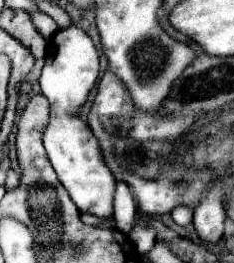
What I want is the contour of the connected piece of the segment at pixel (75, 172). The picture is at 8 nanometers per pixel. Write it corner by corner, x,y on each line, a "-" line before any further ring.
71,25
59,29
47,45
47,57
41,71
41,93
49,99
49,125
43,135
43,145
47,149
49,161
67,189
71,201
81,213
91,213
95,217
113,217
113,197
115,197
115,177
103,163
103,155
97,139
89,127
75,115
79,107
87,101
99,75
99,53
91,37
79,27

